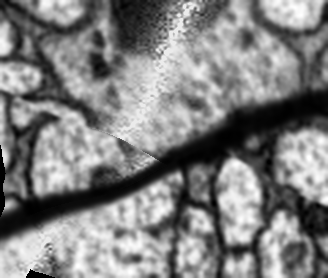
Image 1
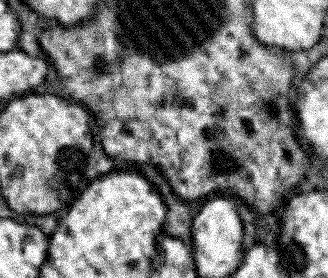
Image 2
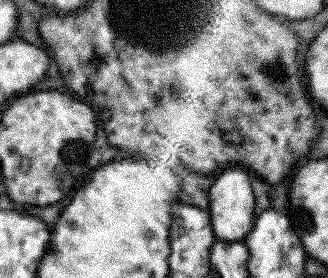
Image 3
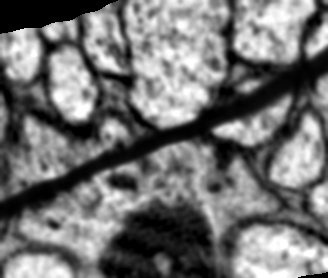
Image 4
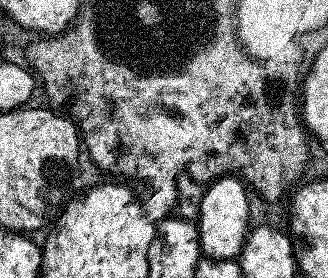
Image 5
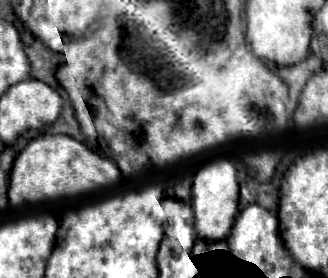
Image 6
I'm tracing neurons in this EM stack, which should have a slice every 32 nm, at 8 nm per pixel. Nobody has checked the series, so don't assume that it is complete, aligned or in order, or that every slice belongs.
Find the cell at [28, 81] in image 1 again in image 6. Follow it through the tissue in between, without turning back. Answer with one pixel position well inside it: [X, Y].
[32, 102]

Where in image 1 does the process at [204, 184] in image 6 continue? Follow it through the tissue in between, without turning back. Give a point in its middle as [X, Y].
[239, 196]

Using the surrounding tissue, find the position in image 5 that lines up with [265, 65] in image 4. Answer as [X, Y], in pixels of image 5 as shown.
[16, 236]

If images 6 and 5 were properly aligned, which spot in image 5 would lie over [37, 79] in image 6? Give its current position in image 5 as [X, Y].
[7, 60]

